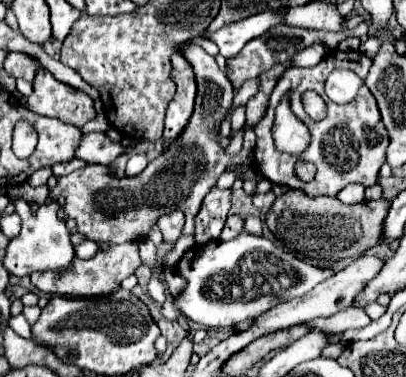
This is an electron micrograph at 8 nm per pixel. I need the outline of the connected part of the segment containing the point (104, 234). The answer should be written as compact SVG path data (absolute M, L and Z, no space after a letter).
M186 41L176 47L176 51L192 65L194 77L198 83L196 107L186 125L186 131L164 151L160 157L148 163L148 167L136 177L124 179L110 179L108 169L102 165L86 165L66 177L58 179L58 185L50 191L52 199L64 197L66 199L66 213L70 219L76 221L78 233L84 233L88 239L100 243L106 241L110 245L126 243L126 241L140 241L148 235L152 223L174 209L182 209L186 215L184 235L194 233L194 215L202 199L210 193L218 177L228 165L236 163L252 163L252 153L240 155L224 155L222 147L218 145L218 125L234 97L230 81L226 79L224 71L216 65L214 57L208 55L200 45Z

